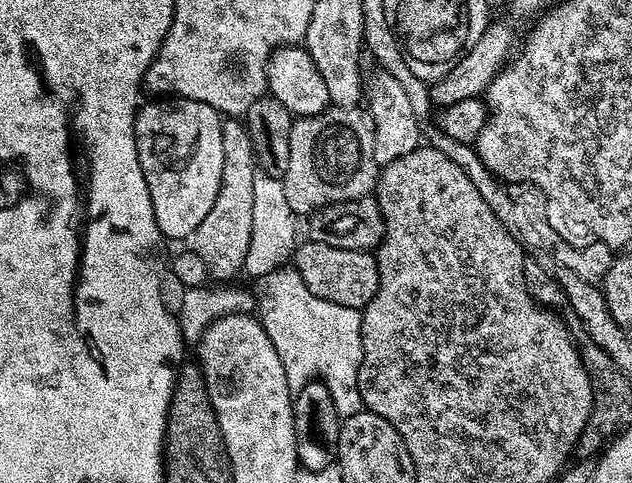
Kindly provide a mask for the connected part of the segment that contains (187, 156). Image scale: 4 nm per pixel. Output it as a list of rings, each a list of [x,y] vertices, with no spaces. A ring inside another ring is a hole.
[[[176,97],[171,101],[173,103],[145,102],[137,110],[136,148],[161,236],[165,240],[187,240],[198,225],[202,225],[202,217],[210,213],[210,205],[214,205],[214,197],[218,197],[218,189],[222,185],[222,116],[197,99]]]

